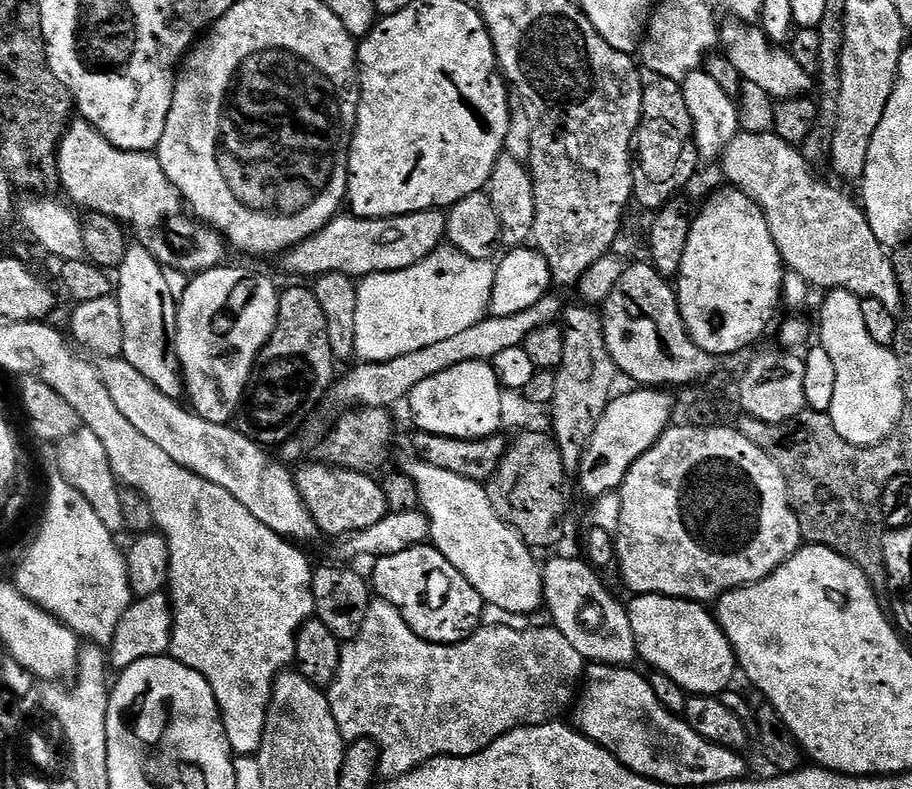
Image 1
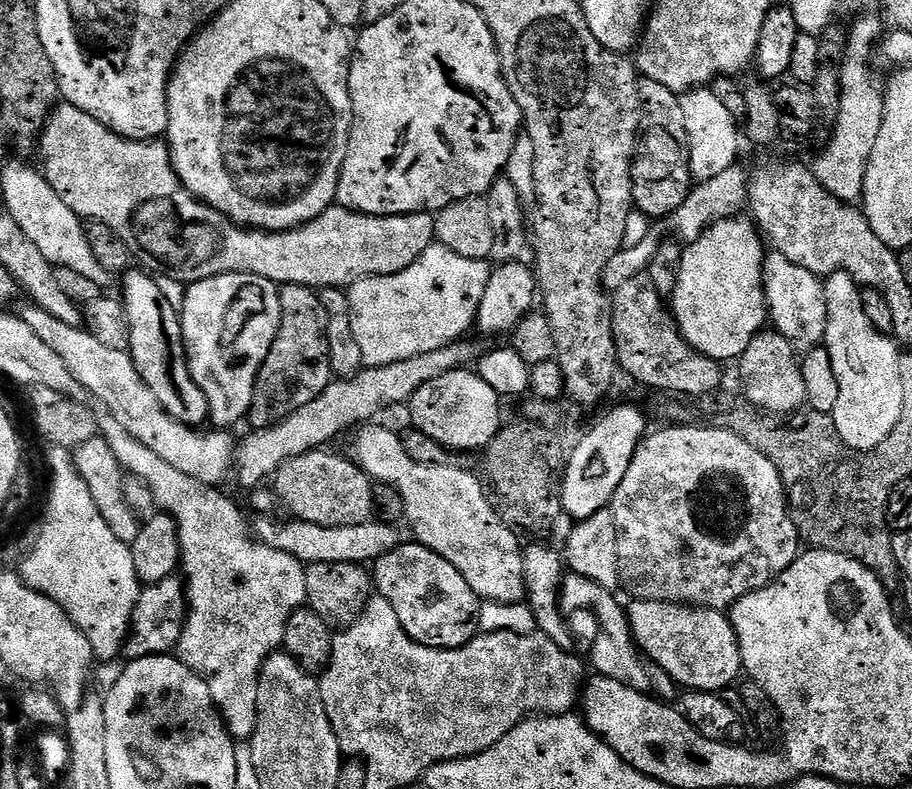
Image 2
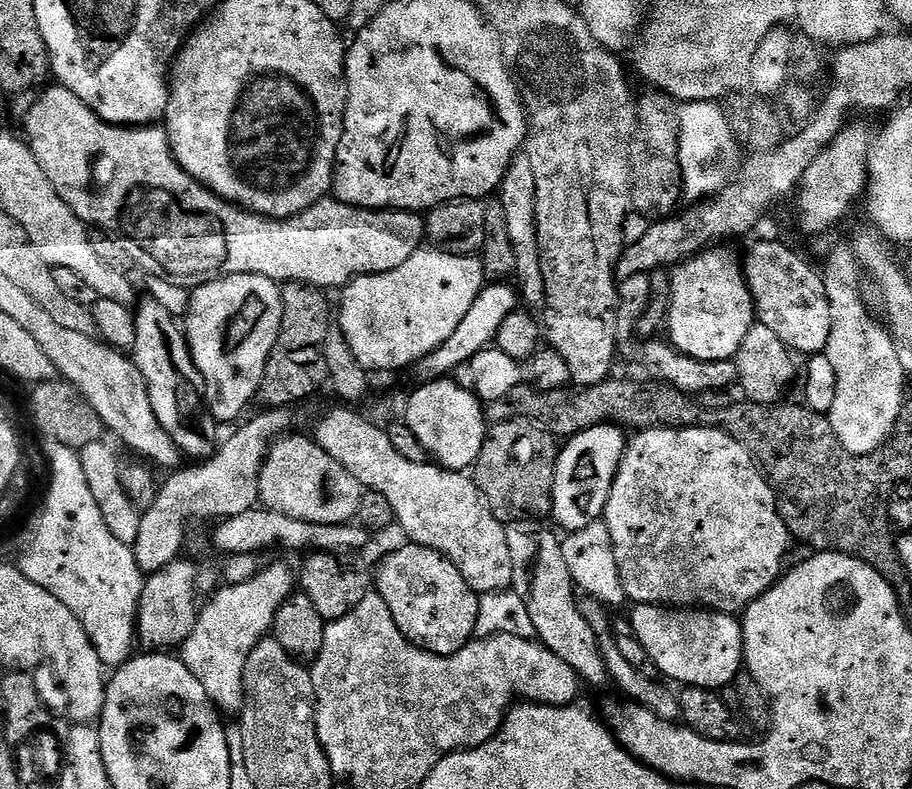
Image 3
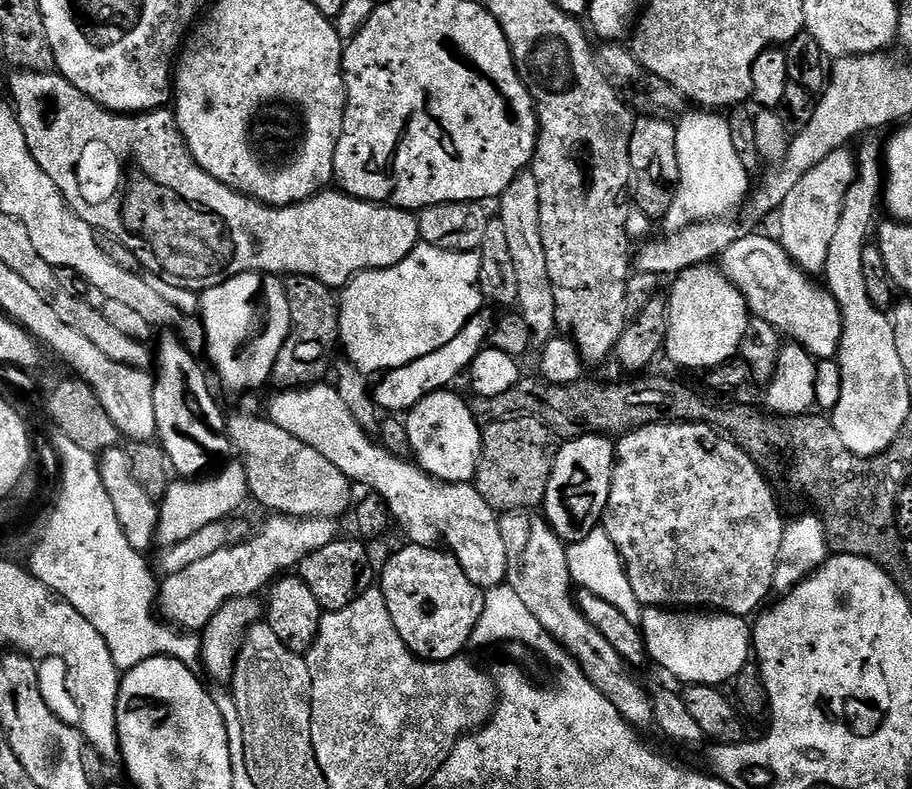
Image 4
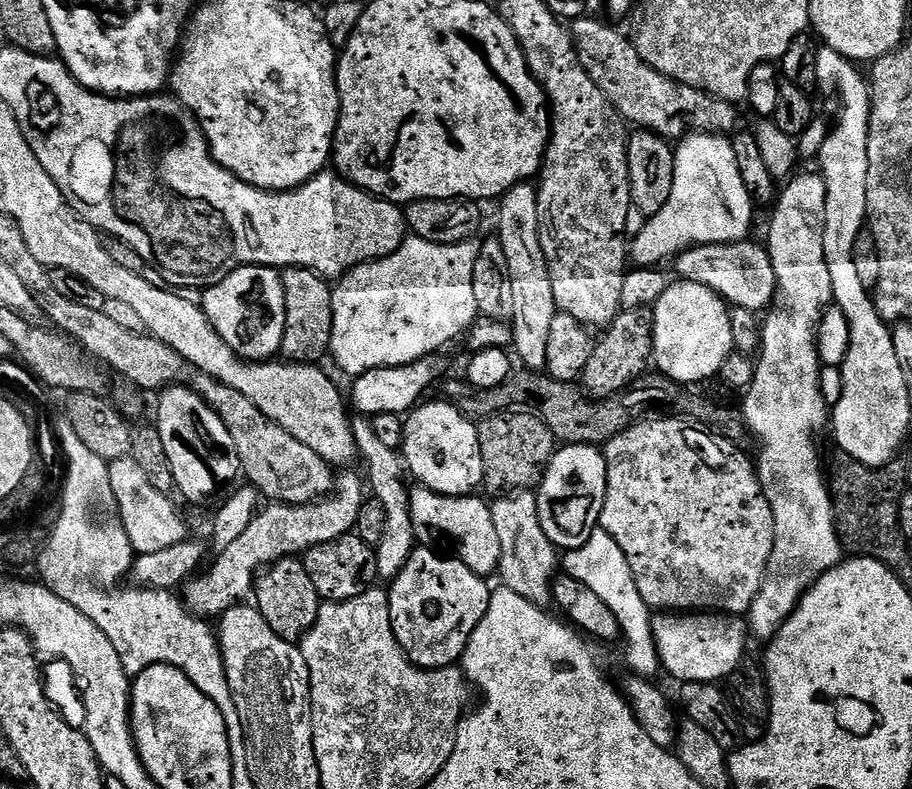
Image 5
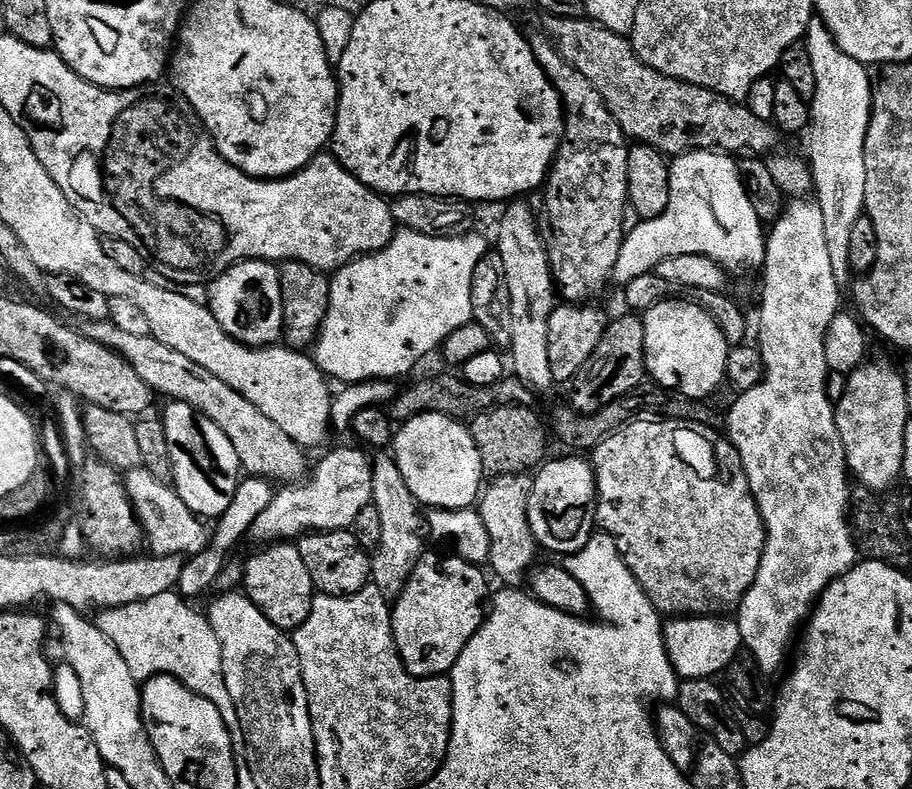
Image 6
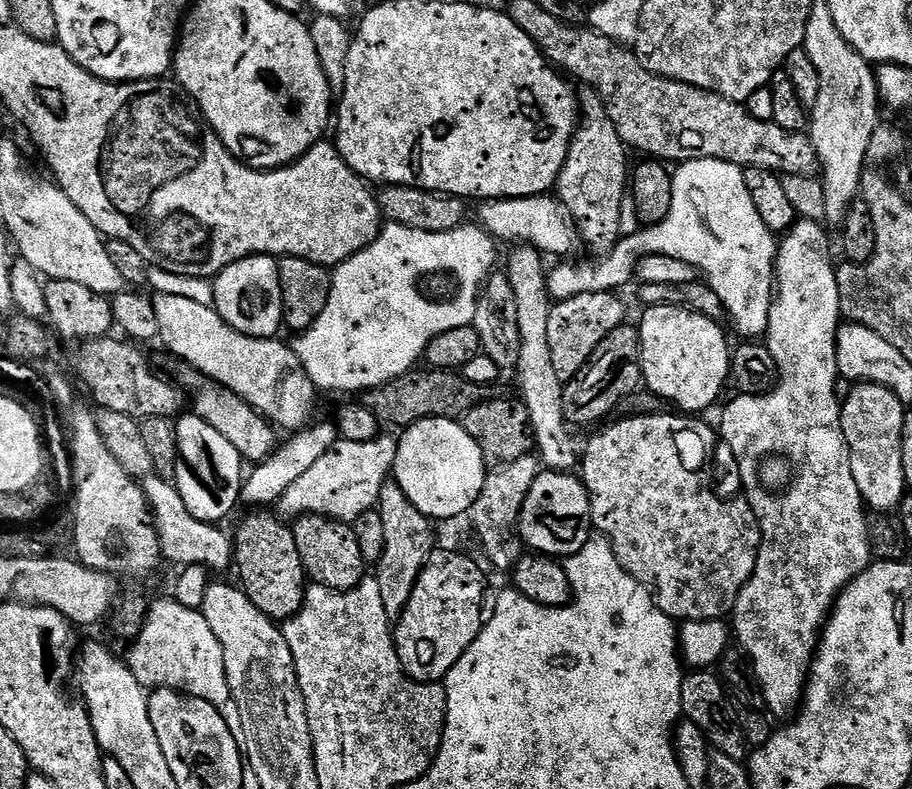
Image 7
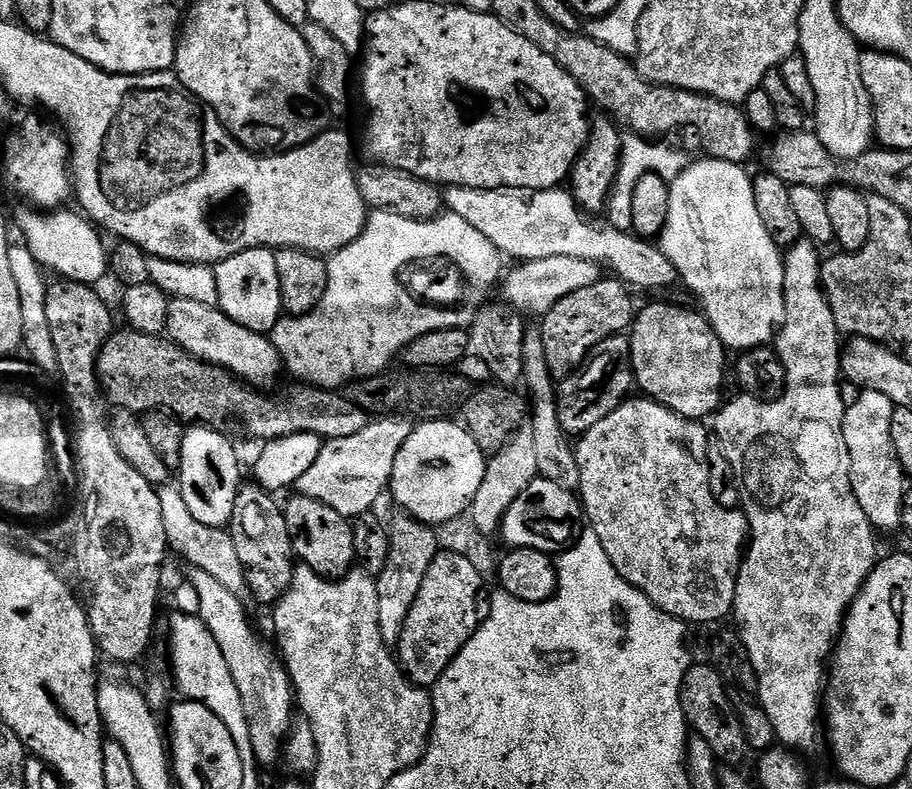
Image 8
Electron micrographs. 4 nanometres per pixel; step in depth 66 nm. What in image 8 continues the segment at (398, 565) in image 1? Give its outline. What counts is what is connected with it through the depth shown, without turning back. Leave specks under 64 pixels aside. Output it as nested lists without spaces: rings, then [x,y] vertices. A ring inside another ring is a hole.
[[[440,551],[434,562],[430,562],[430,570],[426,570],[426,578],[422,578],[422,590],[418,590],[414,606],[410,606],[410,618],[406,618],[406,626],[402,630],[402,638],[398,645],[399,663],[413,684],[435,686],[442,673],[450,666],[452,659],[463,648],[468,647],[469,640],[475,637],[482,624],[482,612],[476,609],[476,595],[480,590],[480,576],[469,559],[456,553]]]

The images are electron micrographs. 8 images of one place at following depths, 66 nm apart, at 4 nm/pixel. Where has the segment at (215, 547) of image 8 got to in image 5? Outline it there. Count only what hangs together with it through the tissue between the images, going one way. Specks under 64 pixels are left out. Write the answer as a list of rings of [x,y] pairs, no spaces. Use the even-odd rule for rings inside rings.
[[[131,454],[111,461],[108,466],[110,490],[116,499],[115,511],[120,512],[118,523],[126,530],[126,538],[130,538],[130,546],[136,556],[154,554],[158,550],[166,550],[170,546],[178,546],[178,542],[189,539],[190,532],[176,509],[176,504],[169,493],[158,490],[146,479],[146,473],[134,462]]]

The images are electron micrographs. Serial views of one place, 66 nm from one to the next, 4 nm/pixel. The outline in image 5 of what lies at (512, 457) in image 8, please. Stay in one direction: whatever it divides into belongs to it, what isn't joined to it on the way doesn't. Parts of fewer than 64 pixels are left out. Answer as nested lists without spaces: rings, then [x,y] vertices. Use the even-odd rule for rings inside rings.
[[[529,490],[500,494],[491,501],[490,507],[494,531],[498,533],[498,542],[502,546],[499,583],[514,590],[518,598],[547,609],[553,603],[552,584],[558,575],[558,550],[552,545],[550,538],[546,538],[546,530],[542,530],[536,492]]]

